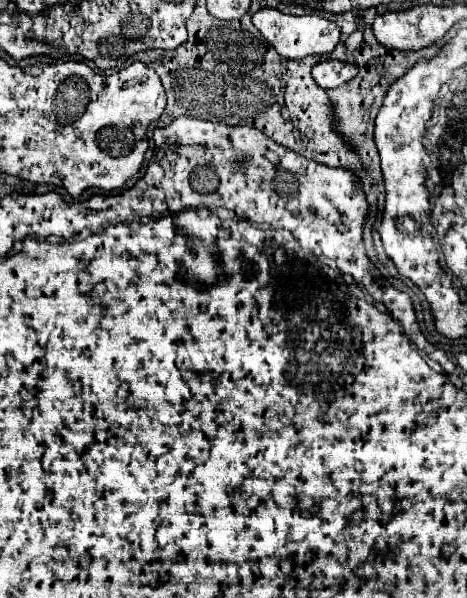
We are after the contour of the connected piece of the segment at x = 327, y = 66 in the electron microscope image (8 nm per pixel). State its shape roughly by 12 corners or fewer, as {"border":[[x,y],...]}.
{"border":[[320,60],[312,78],[324,90],[356,76],[356,66],[342,60]]}

